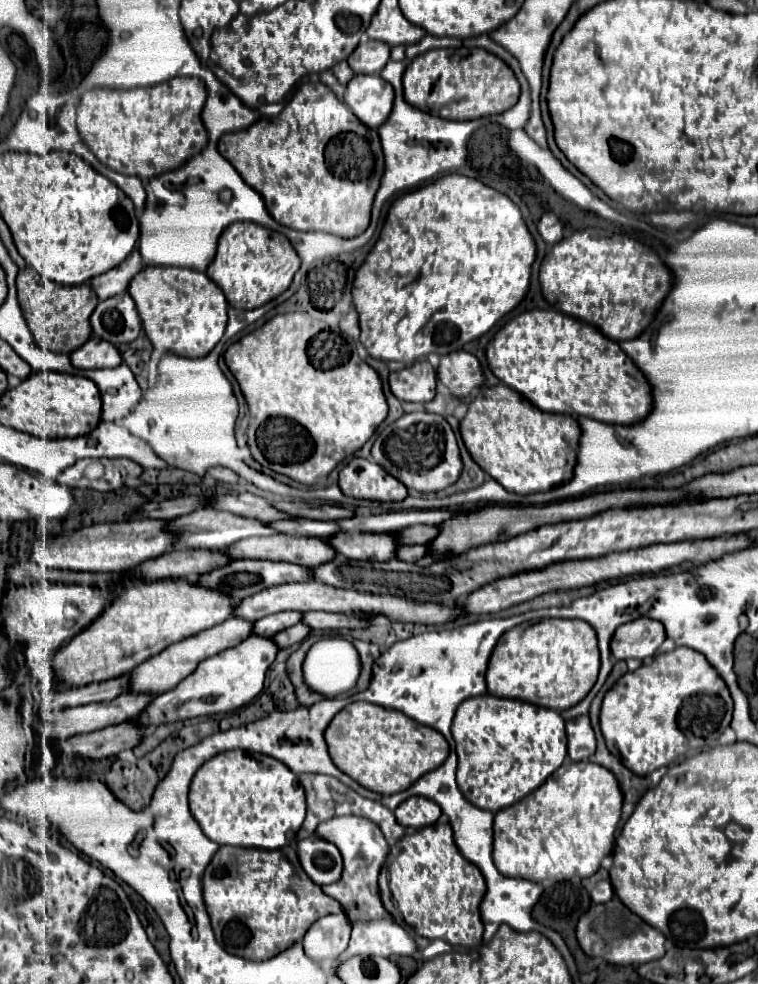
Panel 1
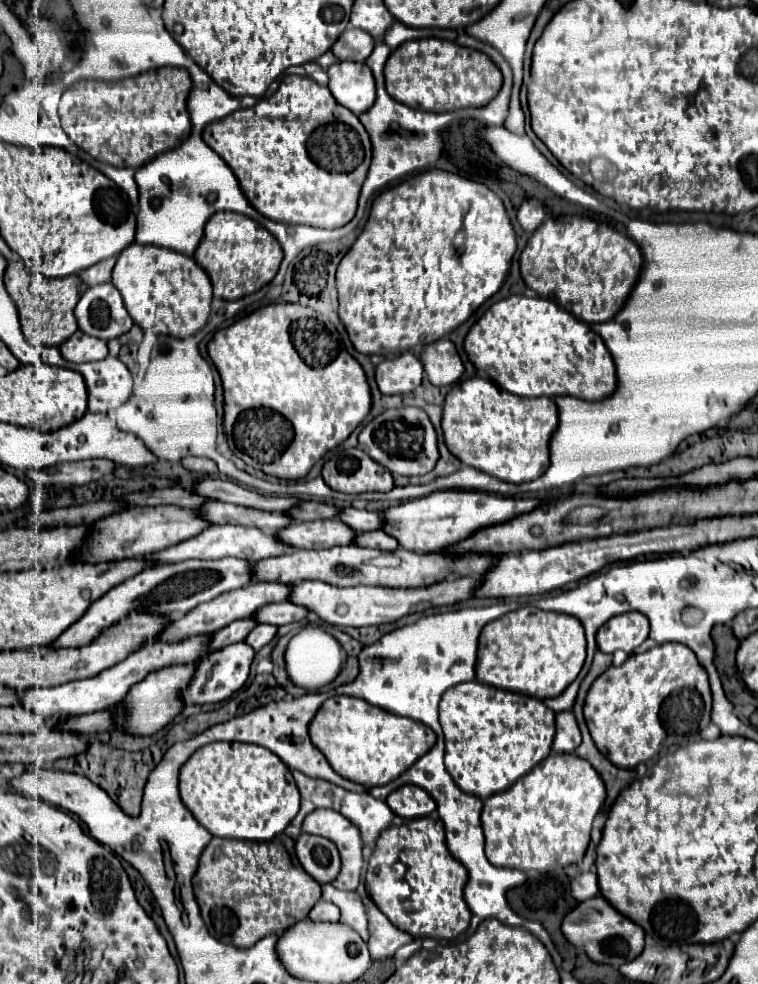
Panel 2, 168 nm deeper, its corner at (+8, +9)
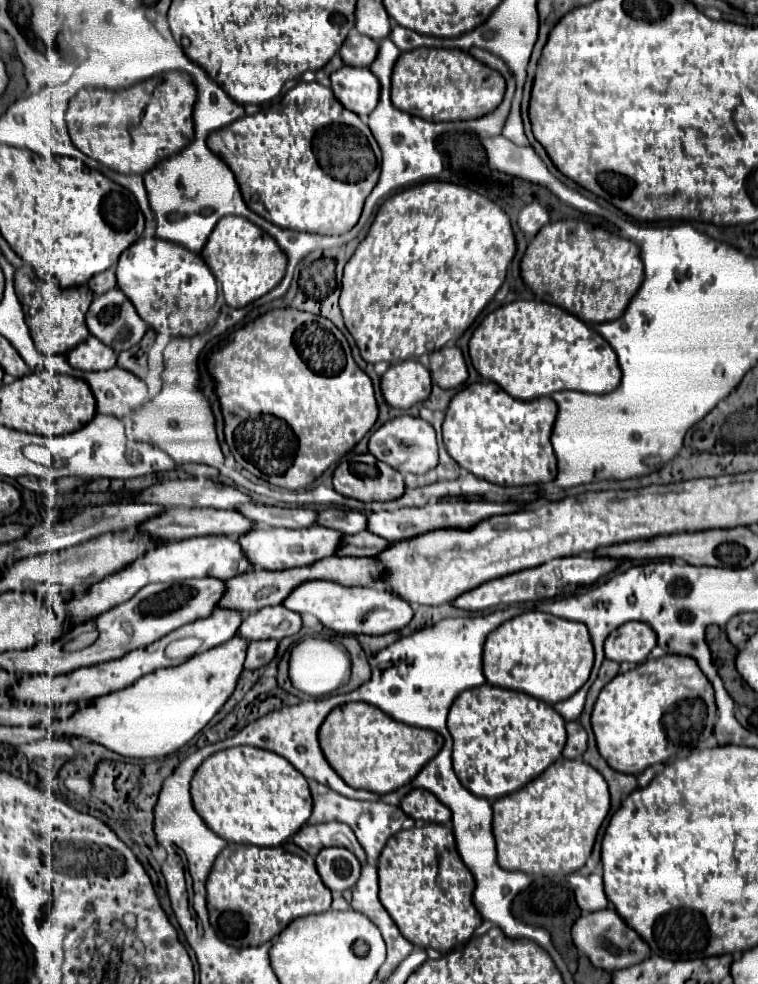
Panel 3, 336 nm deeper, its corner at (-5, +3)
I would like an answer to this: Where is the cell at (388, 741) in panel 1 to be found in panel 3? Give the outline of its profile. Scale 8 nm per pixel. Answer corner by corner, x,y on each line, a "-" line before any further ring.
348,702
326,716
320,726
320,748
346,784
382,796
408,784
438,754
438,732
396,722
366,702

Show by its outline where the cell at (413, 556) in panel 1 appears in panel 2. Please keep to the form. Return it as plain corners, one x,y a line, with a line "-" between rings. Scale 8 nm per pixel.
375,530
369,534
357,534
357,546
373,546
377,550
397,550
399,542
385,534
383,530

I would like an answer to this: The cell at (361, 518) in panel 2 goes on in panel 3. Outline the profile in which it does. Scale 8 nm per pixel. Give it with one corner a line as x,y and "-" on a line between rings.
322,508
318,510
316,524
338,530
340,534
358,534
366,530
366,516
350,508

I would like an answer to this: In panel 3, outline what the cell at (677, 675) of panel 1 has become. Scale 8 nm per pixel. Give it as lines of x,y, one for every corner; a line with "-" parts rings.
666,654
618,674
602,688
600,700
596,700
592,710
592,730
598,752
608,766
636,776
652,764
666,762
674,754
690,754
700,748
712,734
714,716
714,690
696,660

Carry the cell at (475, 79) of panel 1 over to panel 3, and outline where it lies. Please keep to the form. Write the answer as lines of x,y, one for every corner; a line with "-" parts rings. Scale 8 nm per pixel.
416,48
402,52
392,70
392,104
428,122
472,120
492,112
504,96
504,78
462,50

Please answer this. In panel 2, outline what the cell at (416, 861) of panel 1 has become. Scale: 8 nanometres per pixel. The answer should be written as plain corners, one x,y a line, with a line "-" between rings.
425,816
405,820
401,826
389,826
381,832
377,846
369,858
367,868
367,894
373,904
401,930
413,934
415,938
435,938
435,940
455,940
461,936
471,922
471,910
463,898
463,888
467,884
465,866
455,860
445,844
445,830
439,816

